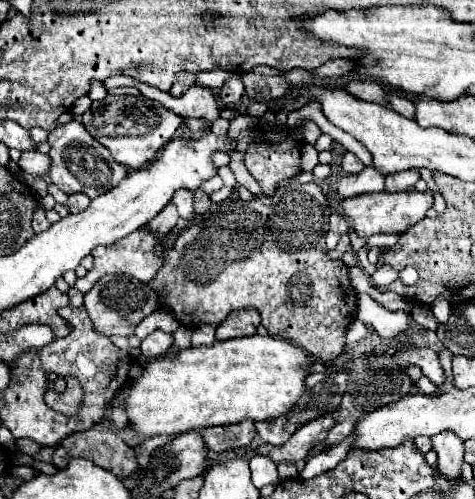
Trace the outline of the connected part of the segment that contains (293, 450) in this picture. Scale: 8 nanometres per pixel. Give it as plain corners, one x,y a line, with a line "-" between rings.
323,415
317,417
309,423
305,423
303,427
299,427
291,439
287,443
283,443
281,447
273,447
273,445
261,445
255,449
255,453
259,455
267,455
269,459
273,459
275,463
279,461
289,461
289,463
297,463
299,459
305,459
307,453
321,441
325,441
329,429
335,425
335,419
331,415

